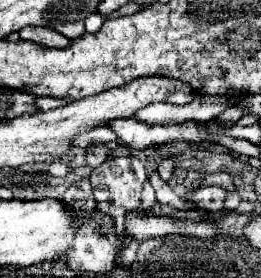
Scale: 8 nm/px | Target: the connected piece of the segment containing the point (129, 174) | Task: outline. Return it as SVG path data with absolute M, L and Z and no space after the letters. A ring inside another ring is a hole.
M113 158L113 160L105 160L101 166L93 168L89 174L89 180L93 186L95 210L101 214L107 214L113 220L117 238L123 238L125 236L125 216L129 212L141 208L141 190L147 180L145 166L137 158Z

